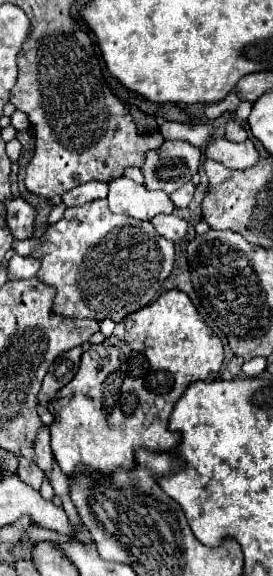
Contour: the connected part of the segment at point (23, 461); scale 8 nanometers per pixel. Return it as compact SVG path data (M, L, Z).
M18 457L18 461L20 461L20 467L18 467L20 479L24 479L24 483L28 483L30 487L40 489L42 469L40 469L36 463L32 463L30 459L26 459L26 457Z

